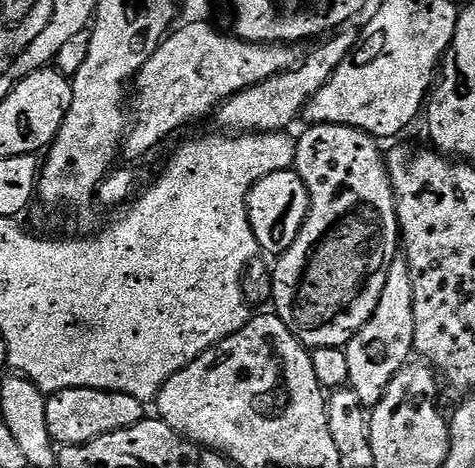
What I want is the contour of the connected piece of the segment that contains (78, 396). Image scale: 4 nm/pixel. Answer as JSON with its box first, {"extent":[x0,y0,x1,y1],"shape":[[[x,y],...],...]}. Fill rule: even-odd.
{"extent":[45,389,146,446],"shape":[[[60,389],[49,395],[45,404],[47,429],[58,446],[80,446],[110,431],[131,427],[146,416],[145,403],[126,393],[98,389]]]}

